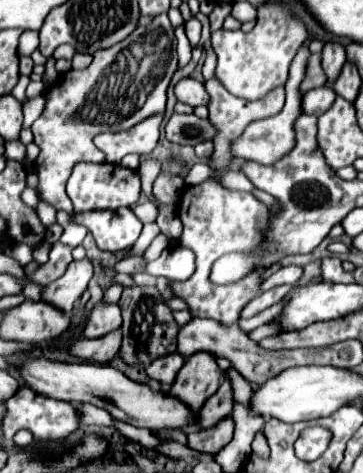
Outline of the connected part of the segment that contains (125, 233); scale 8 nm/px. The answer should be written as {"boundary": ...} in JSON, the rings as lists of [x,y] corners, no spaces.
{"boundary":[[[130,207],[118,211],[88,211],[72,213],[72,221],[84,225],[102,251],[122,251],[130,249],[140,237],[142,223]]]}

